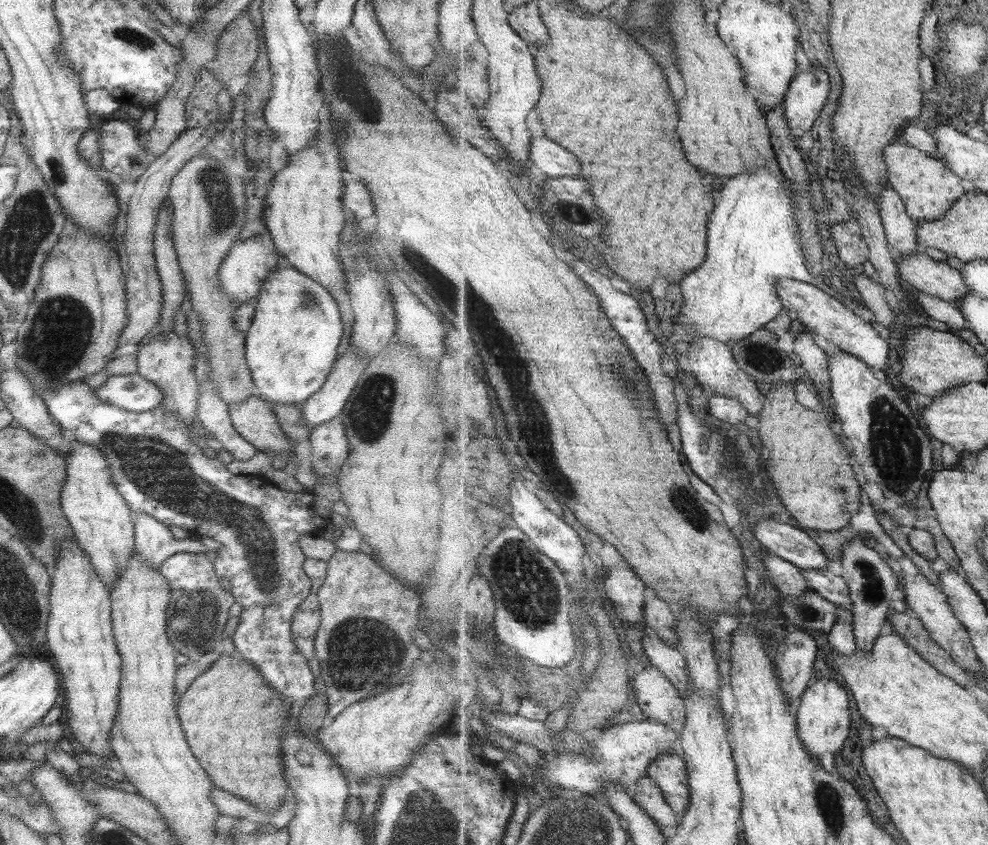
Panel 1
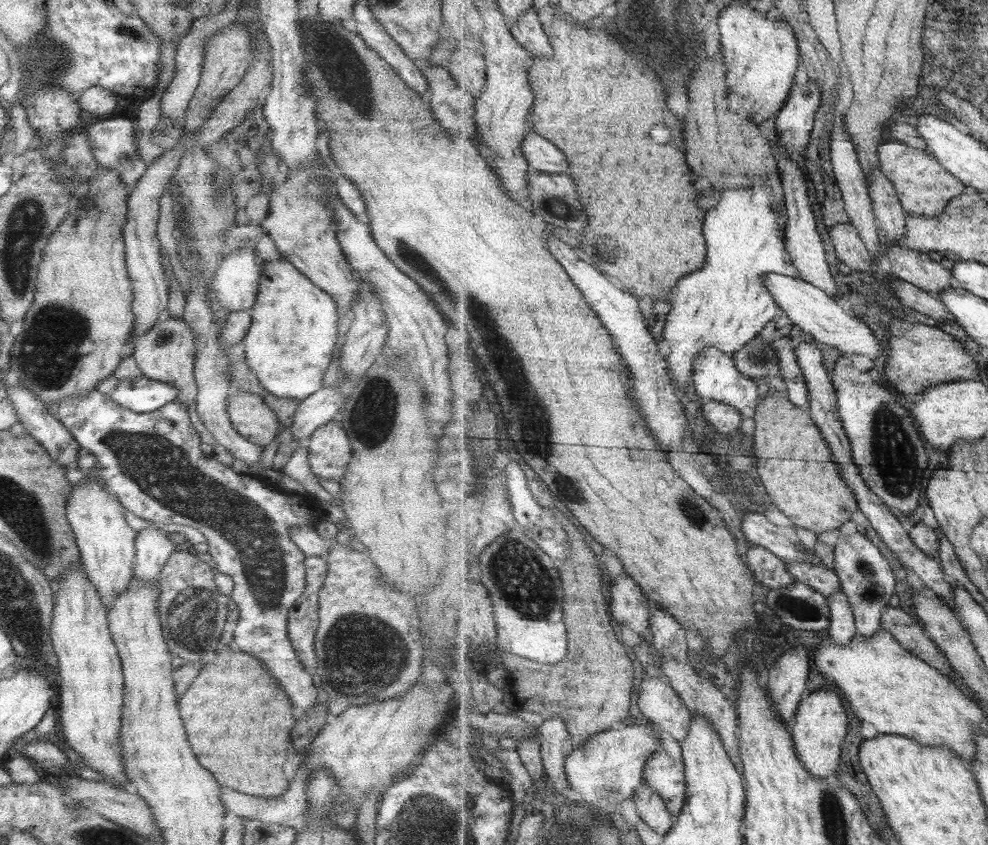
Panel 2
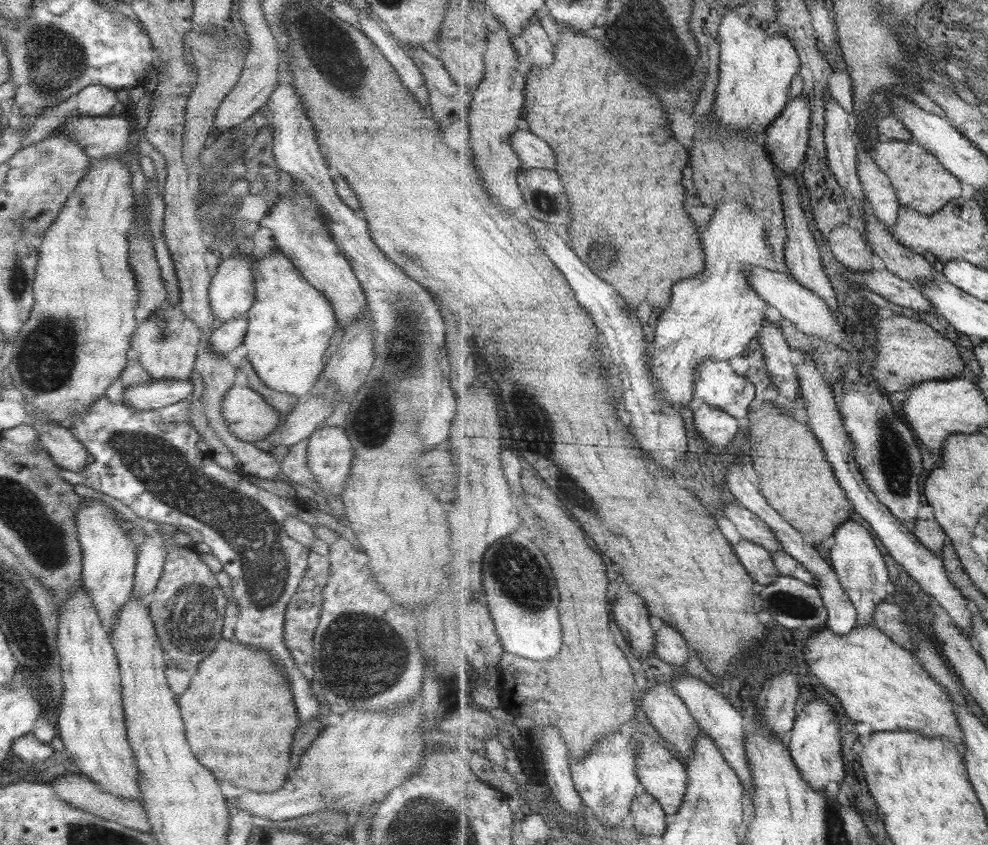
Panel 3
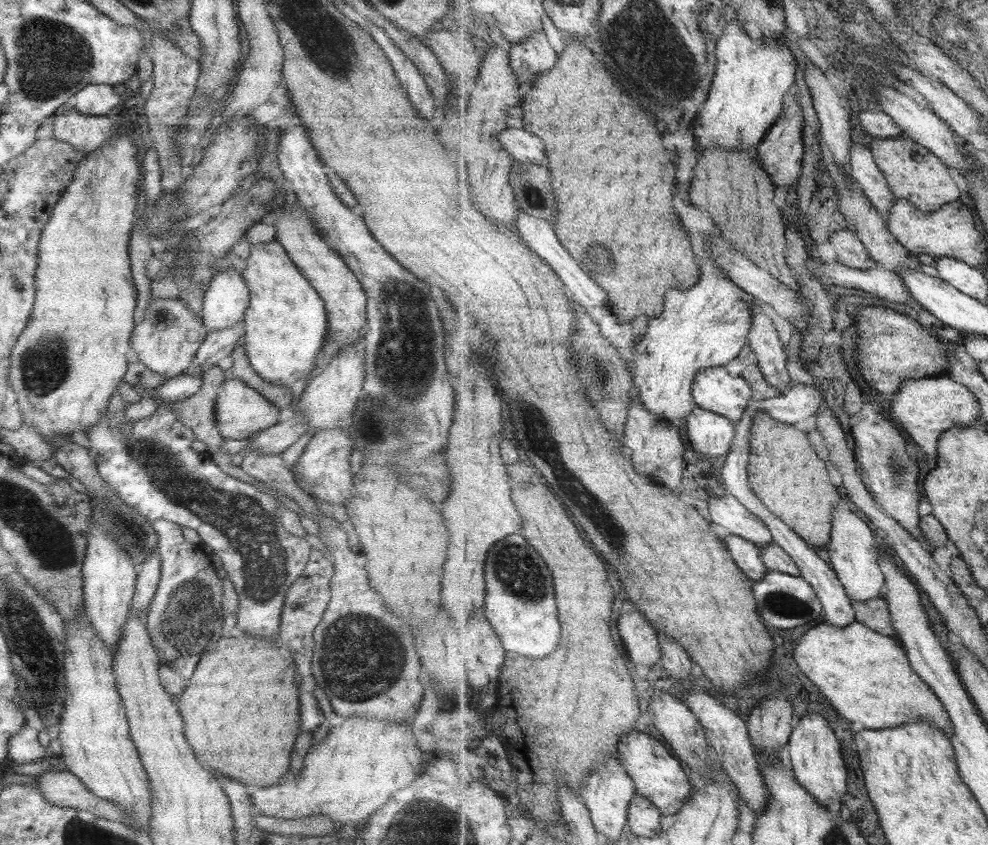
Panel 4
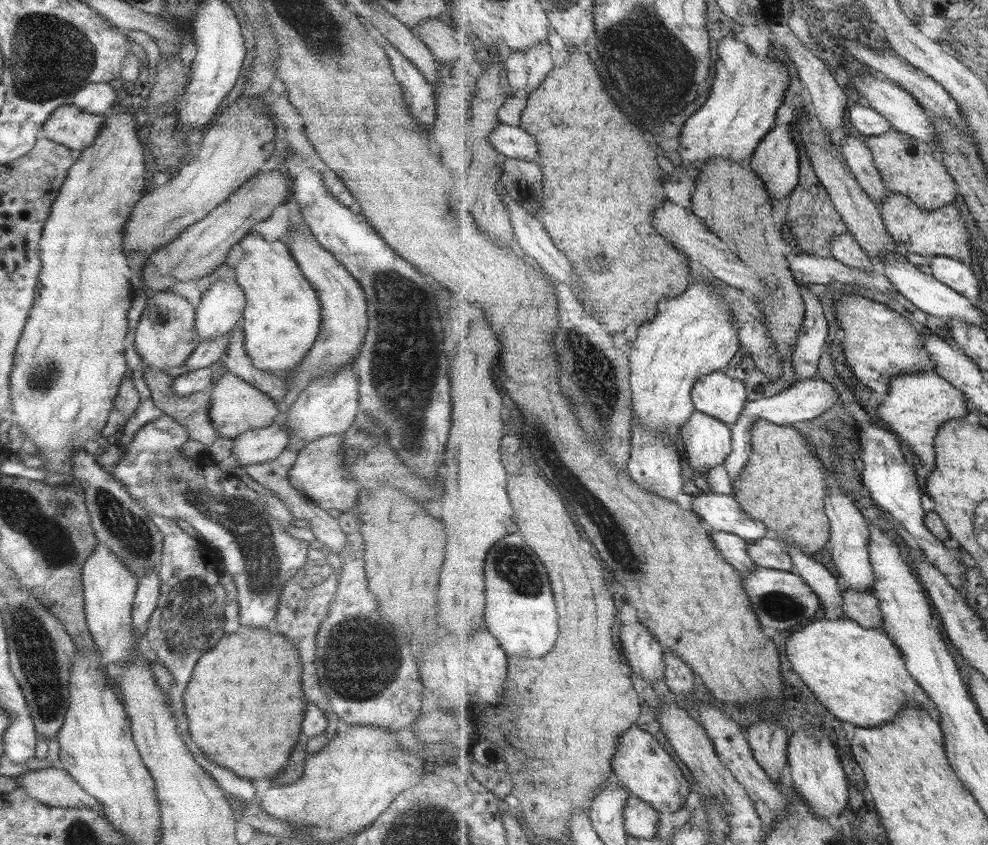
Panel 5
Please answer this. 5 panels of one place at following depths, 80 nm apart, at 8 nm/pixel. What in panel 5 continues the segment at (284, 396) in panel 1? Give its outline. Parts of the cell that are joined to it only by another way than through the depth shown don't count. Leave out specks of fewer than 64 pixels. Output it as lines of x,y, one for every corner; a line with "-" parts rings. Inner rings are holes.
247,234
234,246
228,263
233,267
235,282
244,298
240,321
245,352
256,369
285,379
309,350
318,333
320,304
317,294
302,275
288,246
279,240
267,242
259,235

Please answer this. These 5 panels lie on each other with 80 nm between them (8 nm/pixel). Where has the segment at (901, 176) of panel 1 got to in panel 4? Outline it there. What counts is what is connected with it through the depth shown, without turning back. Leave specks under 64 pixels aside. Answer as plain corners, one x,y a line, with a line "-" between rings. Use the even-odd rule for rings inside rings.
908,136
899,138
875,137
869,146
897,199
910,200
919,207
919,210
932,213
965,196
965,193
961,192
961,188
957,186
957,182
953,180
953,176
949,172
950,166
947,166
947,163
944,163
927,147
915,142
914,139

